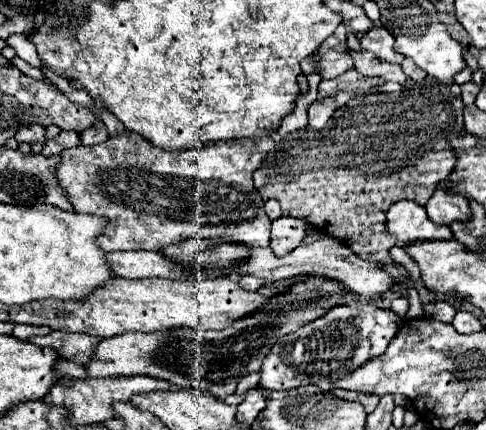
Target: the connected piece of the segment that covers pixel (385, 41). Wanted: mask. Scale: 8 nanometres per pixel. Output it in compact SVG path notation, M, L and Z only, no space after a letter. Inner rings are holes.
M371 28L369 32L365 32L361 36L361 48L369 50L373 54L377 54L381 60L385 62L393 62L393 64L401 64L405 56L397 54L393 50L393 36L389 34L389 30L385 28Z

